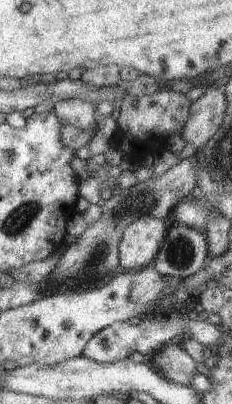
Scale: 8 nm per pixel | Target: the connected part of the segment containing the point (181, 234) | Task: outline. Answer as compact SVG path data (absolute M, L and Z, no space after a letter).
M171 223L151 267L162 276L181 279L193 275L208 258L206 236L201 230Z

